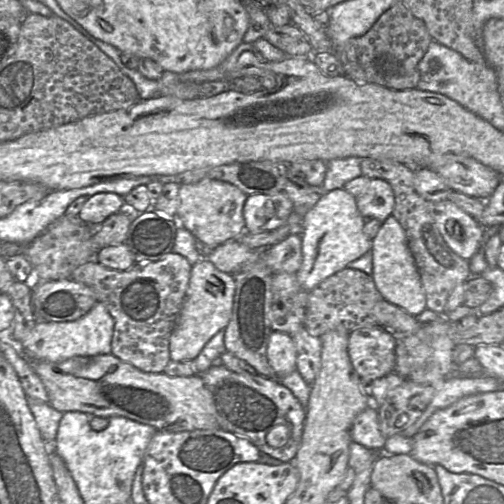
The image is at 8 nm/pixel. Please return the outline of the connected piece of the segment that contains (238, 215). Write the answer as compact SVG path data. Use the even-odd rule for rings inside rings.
M203 178L179 187L176 219L197 241L214 248L239 237L245 231L243 207L247 195L236 186L216 179Z

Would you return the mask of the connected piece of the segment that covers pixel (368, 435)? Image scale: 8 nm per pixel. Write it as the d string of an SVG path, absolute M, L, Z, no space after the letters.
M373 404L355 417L350 435L358 444L373 451L383 452L387 439L382 434L378 410Z

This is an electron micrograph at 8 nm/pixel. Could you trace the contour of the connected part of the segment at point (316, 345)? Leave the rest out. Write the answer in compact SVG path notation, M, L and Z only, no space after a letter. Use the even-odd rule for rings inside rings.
M305 327L291 337L296 346L296 370L307 383L313 384L321 367L321 338L310 335Z

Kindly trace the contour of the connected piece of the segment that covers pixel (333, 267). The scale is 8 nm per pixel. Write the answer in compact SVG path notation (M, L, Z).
M344 188L323 193L301 224L302 264L296 276L305 291L309 293L327 277L371 250L372 241L364 233L364 224L365 218L357 208L356 197Z

